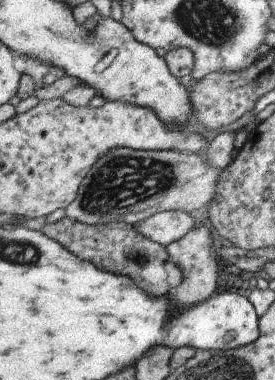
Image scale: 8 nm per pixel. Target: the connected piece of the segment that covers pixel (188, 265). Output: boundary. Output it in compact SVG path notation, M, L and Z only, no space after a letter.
M197 217L195 225L182 238L178 238L178 240L165 245L165 249L170 254L170 260L186 276L186 280L182 280L182 284L178 284L178 288L174 288L174 292L167 292L165 295L174 304L174 308L194 306L194 304L210 298L210 295L214 293L214 288L216 288L218 283L216 245L212 244L209 230L210 228L204 223L204 219Z

